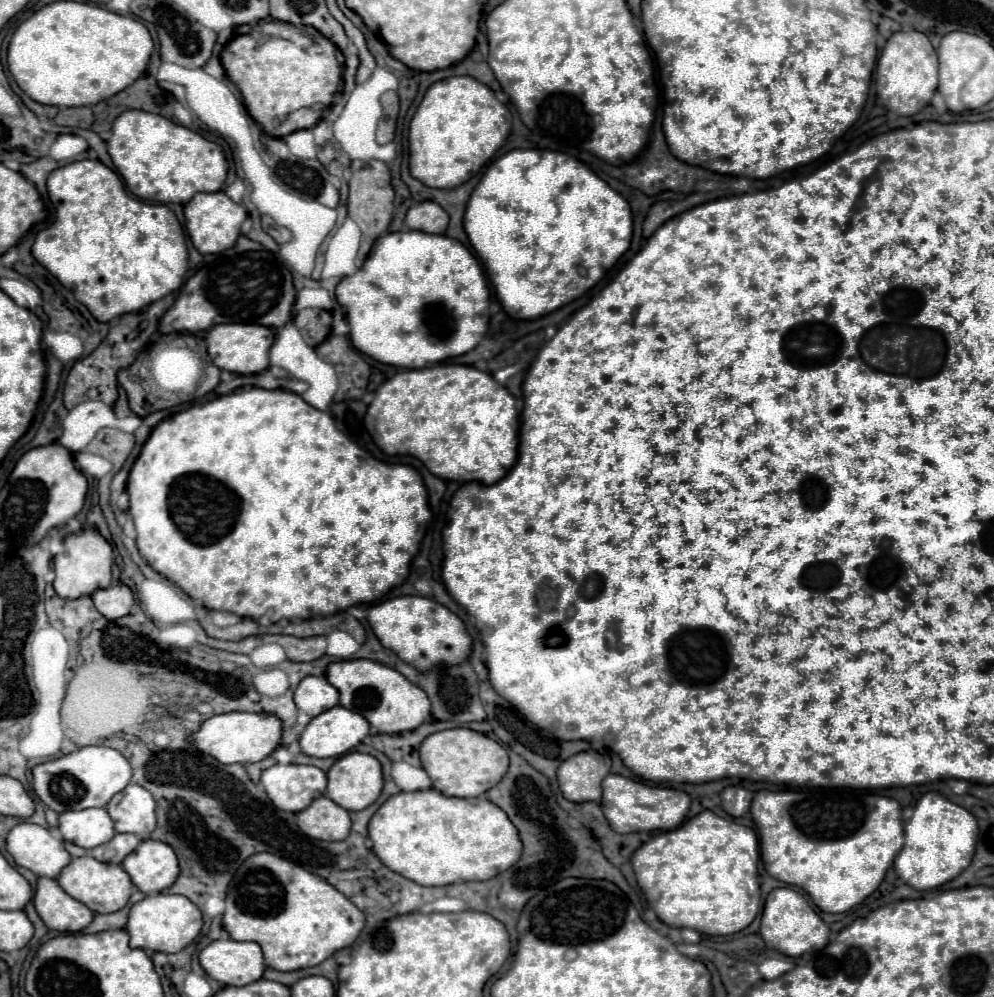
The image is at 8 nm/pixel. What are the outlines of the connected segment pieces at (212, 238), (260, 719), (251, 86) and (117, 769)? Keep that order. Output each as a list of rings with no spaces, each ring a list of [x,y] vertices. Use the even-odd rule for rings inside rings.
[[[214,192],[214,194],[196,194],[186,206],[184,206],[184,218],[186,218],[186,230],[190,234],[190,240],[194,248],[200,254],[218,254],[224,250],[234,248],[238,236],[240,236],[240,226],[246,218],[246,210],[232,202],[224,192]]]
[[[228,712],[208,718],[190,740],[198,750],[214,756],[222,764],[252,764],[268,758],[282,744],[282,720],[274,714]]]
[[[258,24],[250,34],[230,40],[220,54],[220,60],[226,76],[240,90],[250,116],[264,128],[264,132],[276,138],[286,138],[296,130],[312,128],[320,120],[322,110],[332,104],[342,74],[340,62],[336,60],[336,46],[330,40],[314,42],[314,38],[290,24]]]
[[[84,746],[68,756],[58,760],[50,760],[38,764],[32,770],[32,788],[36,796],[54,812],[62,814],[68,810],[86,810],[86,808],[102,808],[110,802],[110,798],[122,792],[132,778],[130,762],[114,748],[104,746]]]

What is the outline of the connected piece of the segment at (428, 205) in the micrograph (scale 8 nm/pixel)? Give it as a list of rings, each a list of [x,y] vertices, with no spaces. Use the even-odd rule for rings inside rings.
[[[420,202],[408,210],[406,226],[426,234],[444,234],[448,226],[448,214],[436,202]]]

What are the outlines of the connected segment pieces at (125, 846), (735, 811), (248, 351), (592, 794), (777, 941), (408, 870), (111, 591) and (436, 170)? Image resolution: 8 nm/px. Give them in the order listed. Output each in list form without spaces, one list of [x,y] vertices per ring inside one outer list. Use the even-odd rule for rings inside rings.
[[[116,834],[110,842],[96,846],[90,850],[90,856],[100,860],[100,862],[112,862],[112,864],[122,864],[122,860],[138,848],[142,838],[136,834]]]
[[[726,786],[720,792],[722,798],[722,808],[726,814],[738,818],[744,816],[750,810],[750,802],[752,802],[752,792],[742,788],[742,786]]]
[[[218,324],[208,330],[206,344],[212,362],[220,370],[234,374],[258,374],[268,368],[268,352],[274,342],[274,332],[260,324]]]
[[[594,750],[570,756],[558,768],[558,784],[570,802],[598,802],[602,796],[600,782],[610,772],[610,758]]]
[[[776,888],[766,898],[764,912],[762,912],[762,922],[760,922],[760,936],[764,938],[768,948],[774,948],[784,956],[796,958],[796,956],[802,956],[806,952],[824,948],[828,944],[830,928],[810,908],[808,900],[800,892],[796,892],[792,888]]]
[[[434,788],[390,796],[372,816],[368,832],[380,862],[420,886],[490,880],[522,856],[518,828],[502,808],[484,796],[456,798]]]
[[[118,582],[118,584],[112,584],[108,588],[100,588],[92,594],[92,600],[94,600],[94,606],[96,610],[106,616],[108,620],[116,620],[120,616],[126,616],[134,604],[134,596],[132,596],[132,590]]]
[[[470,76],[434,82],[410,122],[410,174],[430,188],[456,188],[480,172],[508,134],[508,110],[486,84]]]

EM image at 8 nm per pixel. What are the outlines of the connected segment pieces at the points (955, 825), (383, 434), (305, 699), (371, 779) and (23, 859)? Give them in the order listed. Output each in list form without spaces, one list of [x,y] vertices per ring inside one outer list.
[[[928,792],[920,798],[912,818],[904,824],[904,848],[894,860],[894,870],[908,886],[930,890],[956,878],[968,868],[978,836],[976,818],[962,806],[946,800],[938,792]]]
[[[438,364],[438,366],[430,366],[426,370],[404,370],[404,372],[398,372],[394,378],[386,380],[384,384],[378,386],[376,390],[376,396],[372,400],[372,404],[368,406],[366,410],[366,416],[364,416],[364,426],[366,430],[370,432],[374,444],[390,454],[390,456],[396,456],[396,454],[410,454],[418,460],[424,462],[424,466],[438,478],[444,478],[444,480],[456,480],[456,482],[482,482],[486,486],[502,480],[514,466],[516,458],[518,458],[518,428],[520,428],[520,420],[518,420],[518,412],[516,412],[516,406],[514,406],[514,396],[504,388],[500,386],[488,372],[480,372],[476,370],[474,366],[460,366],[460,364]]]
[[[324,676],[304,678],[294,692],[294,702],[298,710],[310,714],[312,718],[338,706],[338,698],[340,698],[338,690]]]
[[[348,752],[344,756],[340,756],[334,766],[328,770],[328,788],[326,788],[326,796],[336,802],[338,806],[346,808],[346,810],[364,810],[370,804],[376,802],[376,798],[380,796],[384,786],[384,776],[382,776],[382,766],[380,762],[370,756],[370,754],[360,754],[360,752]]]
[[[30,822],[16,824],[10,830],[6,844],[14,862],[32,870],[36,876],[56,880],[72,862],[72,856],[66,852],[62,840],[54,838],[50,830]]]

